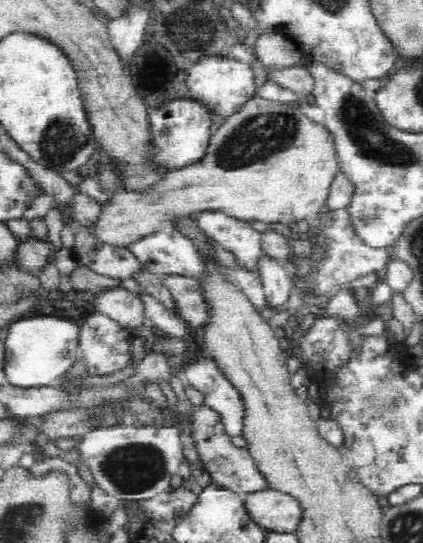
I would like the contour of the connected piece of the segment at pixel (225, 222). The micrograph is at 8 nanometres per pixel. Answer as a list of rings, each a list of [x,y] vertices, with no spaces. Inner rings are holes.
[[[208,210],[198,212],[193,217],[200,229],[231,249],[244,267],[249,269],[259,261],[261,235],[255,231],[253,223]]]

